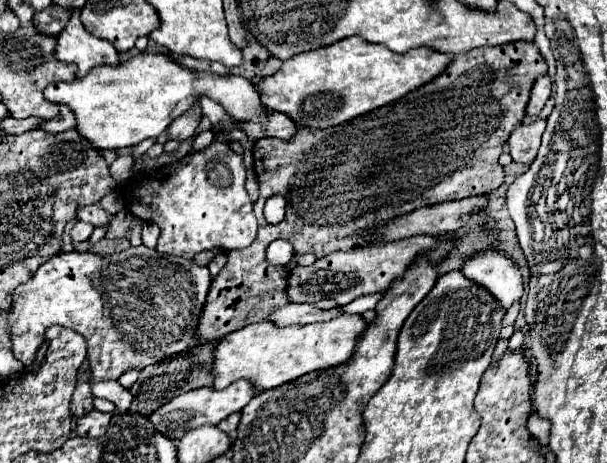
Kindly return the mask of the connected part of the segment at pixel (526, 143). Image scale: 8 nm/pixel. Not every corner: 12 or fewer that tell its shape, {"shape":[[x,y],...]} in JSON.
{"shape":[[546,122],[522,124],[510,134],[514,162],[532,164]]}

